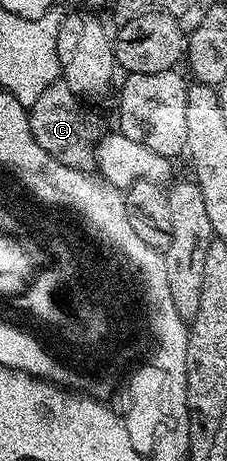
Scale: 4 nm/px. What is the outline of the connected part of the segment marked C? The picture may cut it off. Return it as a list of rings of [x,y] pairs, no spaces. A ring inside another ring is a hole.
[[[58,79],[49,84],[47,91],[43,91],[43,95],[39,95],[39,99],[35,99],[35,103],[28,106],[27,110],[31,133],[35,135],[40,147],[63,164],[70,165],[72,169],[84,170],[94,164],[99,132],[97,133],[97,125],[93,122],[92,115],[84,113],[80,104],[82,102],[71,87]]]

